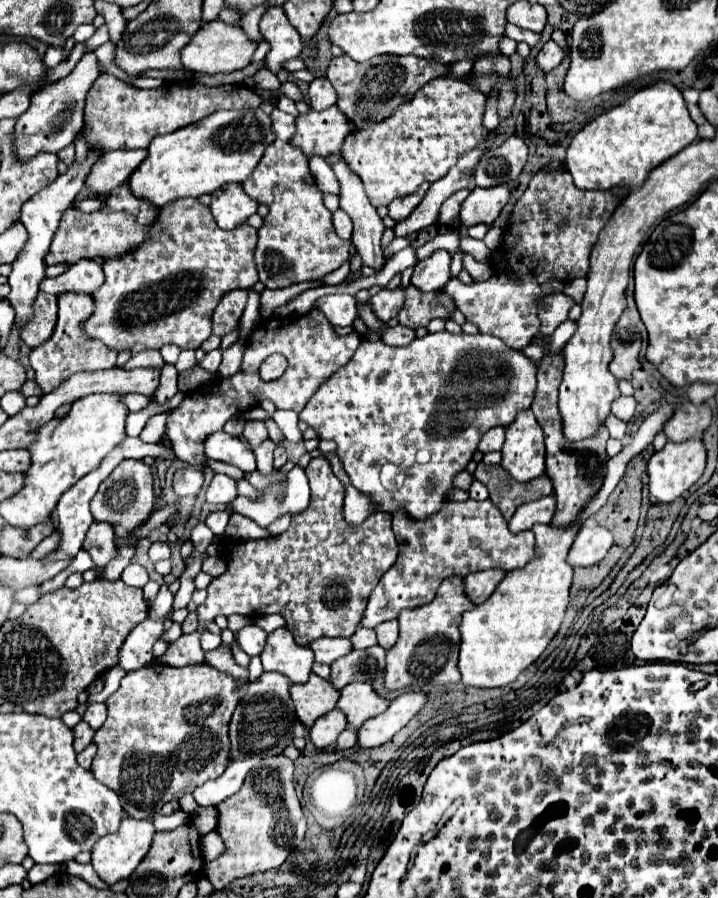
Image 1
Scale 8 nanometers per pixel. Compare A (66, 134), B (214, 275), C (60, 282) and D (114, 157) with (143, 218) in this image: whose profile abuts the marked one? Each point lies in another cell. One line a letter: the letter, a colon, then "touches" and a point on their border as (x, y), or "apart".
A: apart
B: touches (138, 245)
C: touches (86, 258)
D: touches (113, 188)

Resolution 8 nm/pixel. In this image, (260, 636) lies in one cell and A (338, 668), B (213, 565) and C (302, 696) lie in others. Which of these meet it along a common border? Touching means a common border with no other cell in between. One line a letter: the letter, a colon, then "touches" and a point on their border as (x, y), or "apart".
A: apart
B: apart
C: apart

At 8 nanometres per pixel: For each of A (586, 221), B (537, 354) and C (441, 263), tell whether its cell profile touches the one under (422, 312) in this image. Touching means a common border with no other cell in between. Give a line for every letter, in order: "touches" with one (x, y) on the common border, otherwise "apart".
A: touches (450, 296)
B: apart
C: touches (424, 291)

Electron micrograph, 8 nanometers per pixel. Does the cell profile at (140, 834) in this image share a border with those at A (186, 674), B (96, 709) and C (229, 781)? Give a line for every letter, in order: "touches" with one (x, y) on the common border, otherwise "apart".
A: touches (137, 818)
B: apart
C: apart

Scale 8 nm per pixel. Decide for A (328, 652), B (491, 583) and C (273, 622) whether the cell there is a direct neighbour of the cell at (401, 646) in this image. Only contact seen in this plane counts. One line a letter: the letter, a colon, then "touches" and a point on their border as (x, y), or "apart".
A: apart
B: touches (467, 593)
C: apart

